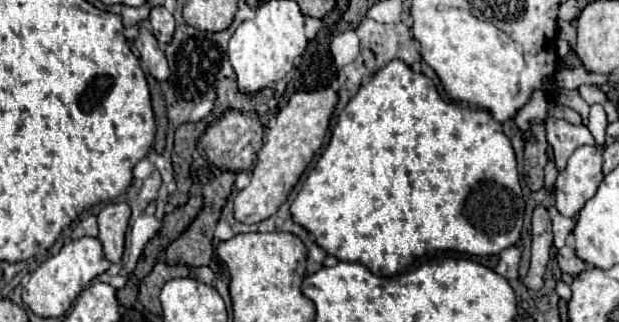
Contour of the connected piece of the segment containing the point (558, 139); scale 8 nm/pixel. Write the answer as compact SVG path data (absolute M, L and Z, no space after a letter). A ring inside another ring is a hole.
M548 117L546 133L548 133L548 143L554 149L554 161L558 169L566 167L566 161L574 149L582 145L594 145L594 137L588 131L588 127L582 127L582 125L576 127L556 117Z

